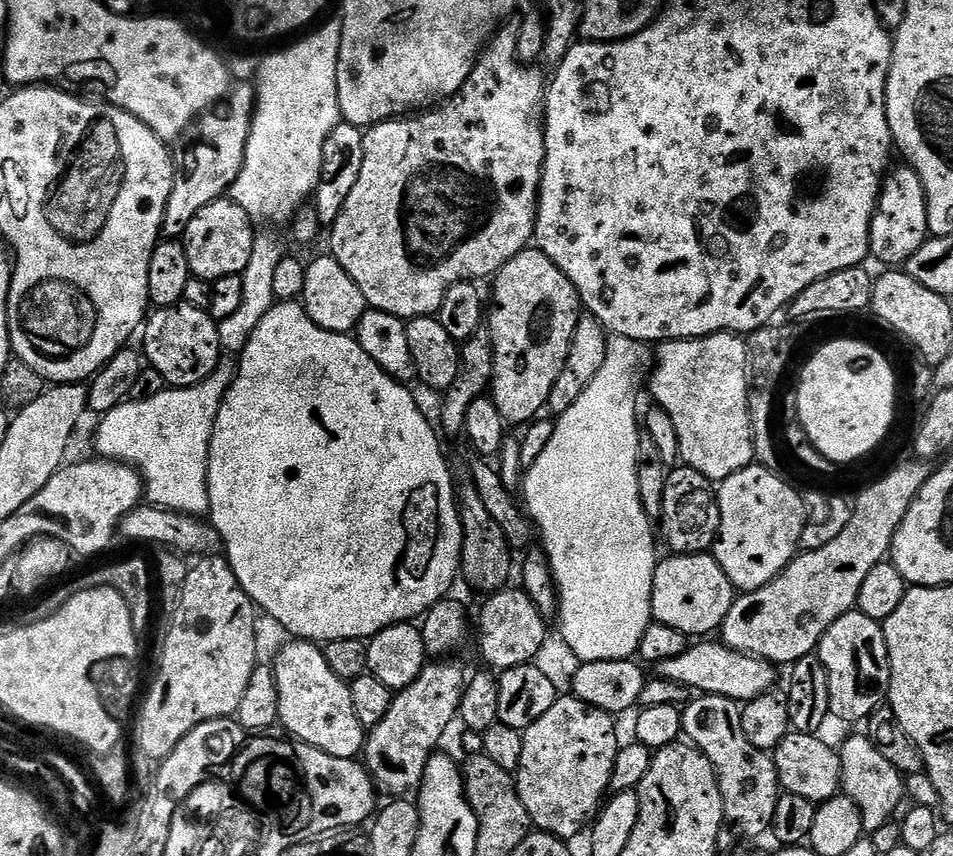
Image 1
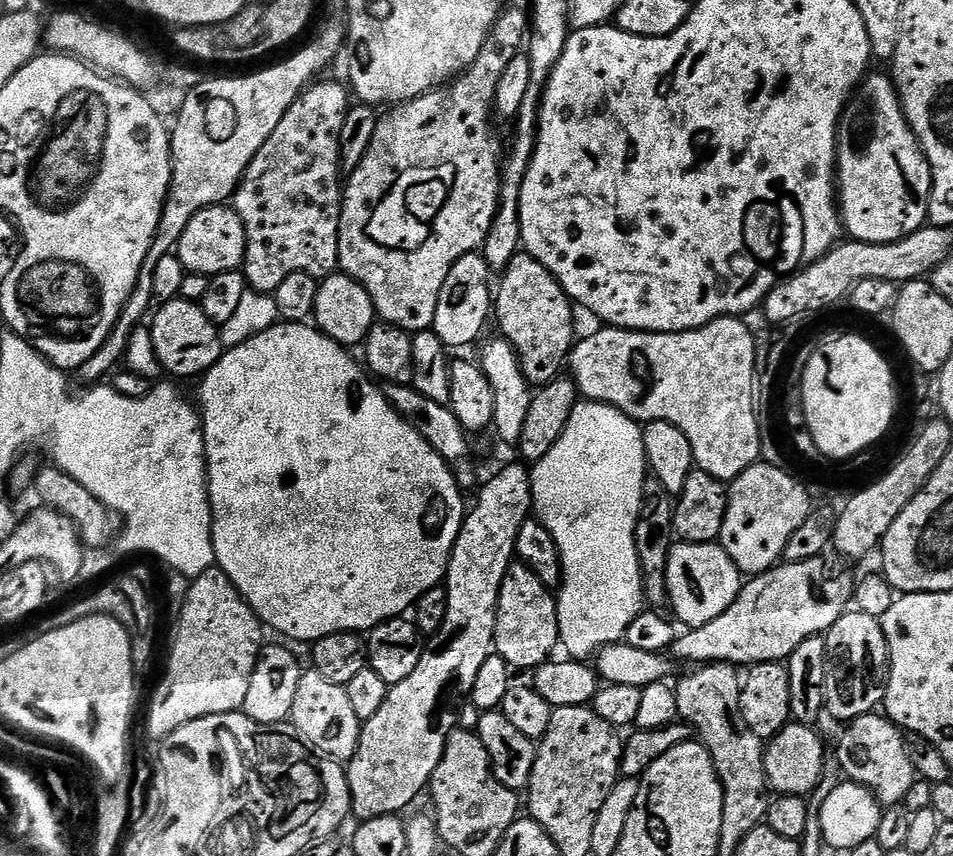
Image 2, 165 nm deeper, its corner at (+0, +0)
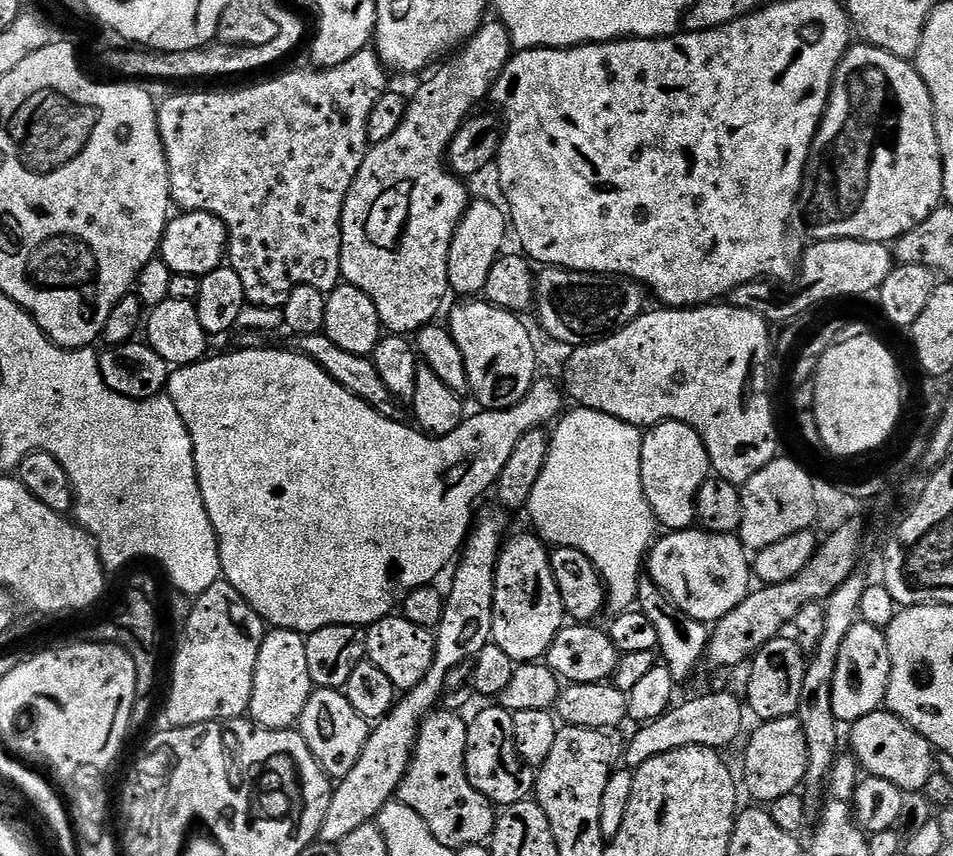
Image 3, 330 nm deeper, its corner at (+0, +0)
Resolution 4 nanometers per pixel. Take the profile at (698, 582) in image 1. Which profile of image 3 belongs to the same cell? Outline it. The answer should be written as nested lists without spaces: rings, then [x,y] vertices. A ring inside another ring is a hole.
[[[689,530],[687,532],[668,532],[664,534],[664,537],[662,536],[653,543],[646,557],[647,575],[678,607],[686,610],[686,614],[690,614],[690,618],[698,618],[702,623],[711,625],[726,614],[730,614],[730,610],[734,610],[734,606],[738,606],[747,598],[754,584],[754,568],[739,535]]]

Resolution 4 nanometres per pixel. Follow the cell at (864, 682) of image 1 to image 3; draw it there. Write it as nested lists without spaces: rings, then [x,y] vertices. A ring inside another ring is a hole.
[[[857,622],[843,639],[842,650],[838,650],[838,667],[834,670],[832,691],[837,721],[844,723],[845,720],[845,725],[851,726],[858,718],[881,711],[888,694],[891,669],[885,629]]]

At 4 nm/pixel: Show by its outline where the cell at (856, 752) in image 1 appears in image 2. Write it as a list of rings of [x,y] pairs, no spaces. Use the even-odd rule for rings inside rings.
[[[884,714],[860,716],[845,728],[848,729],[841,734],[840,745],[836,748],[836,760],[840,763],[841,770],[848,775],[845,777],[853,784],[861,784],[870,789],[881,805],[903,804],[906,794],[910,794],[910,786],[914,786],[914,782],[918,779],[916,767],[908,753],[905,733]]]

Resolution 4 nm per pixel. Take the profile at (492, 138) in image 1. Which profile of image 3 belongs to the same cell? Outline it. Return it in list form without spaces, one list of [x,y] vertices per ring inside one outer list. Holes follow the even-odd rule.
[[[499,19],[490,20],[481,23],[480,29],[455,53],[457,56],[453,60],[445,59],[435,69],[437,72],[410,96],[398,130],[394,130],[390,138],[369,147],[344,203],[340,223],[340,275],[347,283],[368,295],[370,302],[374,302],[383,331],[388,334],[411,337],[437,319],[444,299],[450,296],[450,242],[468,209],[470,195],[464,185],[467,183],[461,177],[453,176],[446,163],[448,147],[464,121],[473,115],[475,108],[472,107],[479,100],[489,99],[496,79],[514,55],[506,26]]]

